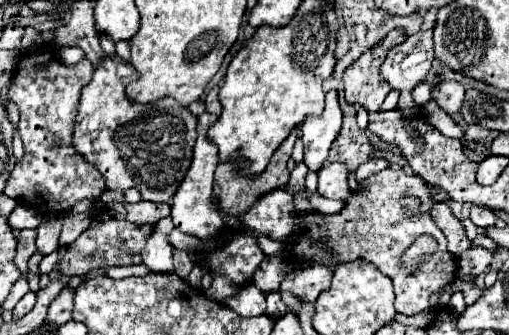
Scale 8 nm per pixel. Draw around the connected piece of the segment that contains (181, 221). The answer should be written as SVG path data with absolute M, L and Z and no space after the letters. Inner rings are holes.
M204 111L200 117L198 117L198 139L196 139L196 145L194 145L194 155L192 155L192 163L186 171L186 177L184 181L180 183L178 191L174 193L174 199L172 199L172 221L174 225L182 231L182 233L188 233L188 235L194 235L198 239L208 239L208 237L214 237L222 231L224 223L218 215L218 211L212 207L210 203L210 197L212 197L212 185L214 185L214 169L218 165L218 147L208 139L208 129L210 125L216 121L218 117L216 115L210 115L208 111Z

